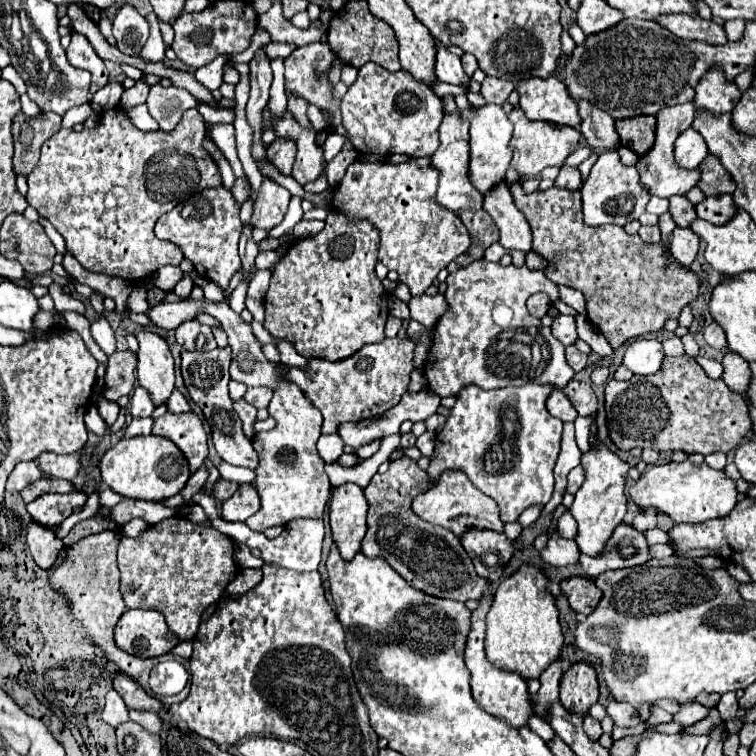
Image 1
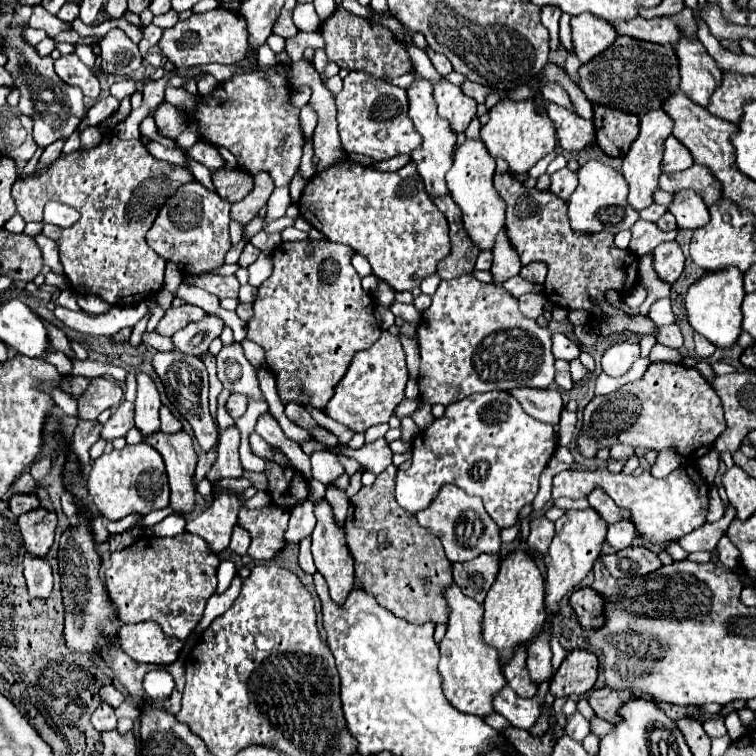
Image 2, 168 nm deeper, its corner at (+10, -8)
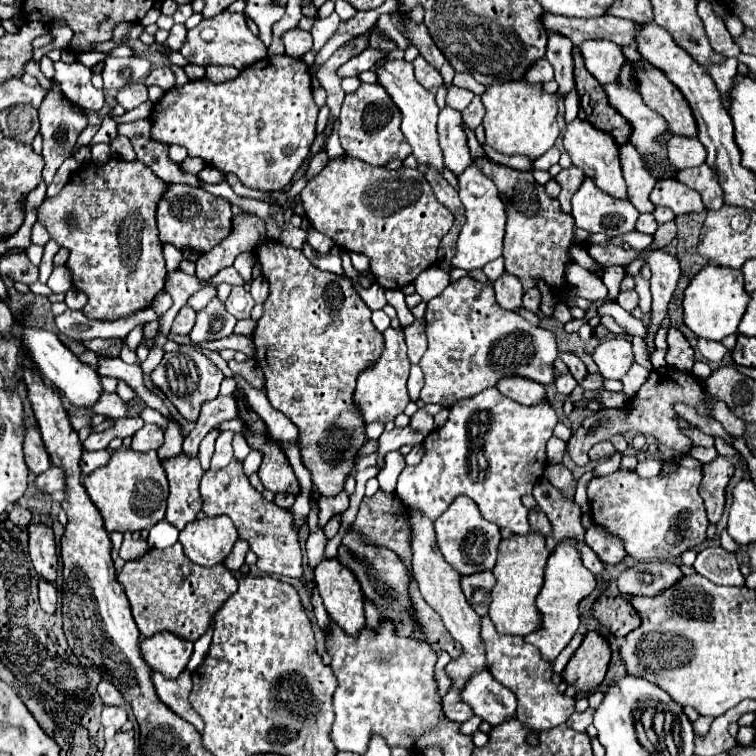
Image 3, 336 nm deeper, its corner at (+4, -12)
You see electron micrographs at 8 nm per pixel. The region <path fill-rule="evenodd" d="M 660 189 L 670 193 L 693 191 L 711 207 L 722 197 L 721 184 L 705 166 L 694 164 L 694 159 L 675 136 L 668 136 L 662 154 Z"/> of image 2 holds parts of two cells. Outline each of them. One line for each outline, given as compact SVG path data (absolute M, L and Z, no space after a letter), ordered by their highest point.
M672 135L667 137L662 155L663 158L660 166L662 173L681 172L687 170L694 163L689 149Z
M692 164L687 170L662 173L660 189L670 193L693 191L711 207L722 197L721 184L705 166Z

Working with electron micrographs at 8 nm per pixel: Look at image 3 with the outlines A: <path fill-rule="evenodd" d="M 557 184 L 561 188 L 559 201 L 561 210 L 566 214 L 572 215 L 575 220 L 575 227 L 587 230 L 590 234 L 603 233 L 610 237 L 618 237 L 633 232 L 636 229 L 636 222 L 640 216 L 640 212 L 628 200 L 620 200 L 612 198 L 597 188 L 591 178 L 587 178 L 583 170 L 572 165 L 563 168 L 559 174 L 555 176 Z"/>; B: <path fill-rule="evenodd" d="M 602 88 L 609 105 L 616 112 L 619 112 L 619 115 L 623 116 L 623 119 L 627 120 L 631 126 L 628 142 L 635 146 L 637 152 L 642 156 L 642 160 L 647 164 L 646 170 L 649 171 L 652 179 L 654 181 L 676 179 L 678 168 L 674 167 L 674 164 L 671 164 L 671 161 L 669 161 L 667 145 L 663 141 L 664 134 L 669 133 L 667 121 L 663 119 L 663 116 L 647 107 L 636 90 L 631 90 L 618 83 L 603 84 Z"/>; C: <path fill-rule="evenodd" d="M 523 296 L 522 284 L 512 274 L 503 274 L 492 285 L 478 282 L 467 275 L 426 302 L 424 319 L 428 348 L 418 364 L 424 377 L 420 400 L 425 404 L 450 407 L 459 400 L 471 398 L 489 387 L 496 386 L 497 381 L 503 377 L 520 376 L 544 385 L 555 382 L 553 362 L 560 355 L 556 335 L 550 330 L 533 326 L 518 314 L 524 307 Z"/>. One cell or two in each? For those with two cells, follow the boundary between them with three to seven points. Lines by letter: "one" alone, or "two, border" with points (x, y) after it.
A: two, border (585, 176), (570, 200), (572, 214)
B: one
C: two, border (492, 285), (496, 302), (507, 310), (517, 312)

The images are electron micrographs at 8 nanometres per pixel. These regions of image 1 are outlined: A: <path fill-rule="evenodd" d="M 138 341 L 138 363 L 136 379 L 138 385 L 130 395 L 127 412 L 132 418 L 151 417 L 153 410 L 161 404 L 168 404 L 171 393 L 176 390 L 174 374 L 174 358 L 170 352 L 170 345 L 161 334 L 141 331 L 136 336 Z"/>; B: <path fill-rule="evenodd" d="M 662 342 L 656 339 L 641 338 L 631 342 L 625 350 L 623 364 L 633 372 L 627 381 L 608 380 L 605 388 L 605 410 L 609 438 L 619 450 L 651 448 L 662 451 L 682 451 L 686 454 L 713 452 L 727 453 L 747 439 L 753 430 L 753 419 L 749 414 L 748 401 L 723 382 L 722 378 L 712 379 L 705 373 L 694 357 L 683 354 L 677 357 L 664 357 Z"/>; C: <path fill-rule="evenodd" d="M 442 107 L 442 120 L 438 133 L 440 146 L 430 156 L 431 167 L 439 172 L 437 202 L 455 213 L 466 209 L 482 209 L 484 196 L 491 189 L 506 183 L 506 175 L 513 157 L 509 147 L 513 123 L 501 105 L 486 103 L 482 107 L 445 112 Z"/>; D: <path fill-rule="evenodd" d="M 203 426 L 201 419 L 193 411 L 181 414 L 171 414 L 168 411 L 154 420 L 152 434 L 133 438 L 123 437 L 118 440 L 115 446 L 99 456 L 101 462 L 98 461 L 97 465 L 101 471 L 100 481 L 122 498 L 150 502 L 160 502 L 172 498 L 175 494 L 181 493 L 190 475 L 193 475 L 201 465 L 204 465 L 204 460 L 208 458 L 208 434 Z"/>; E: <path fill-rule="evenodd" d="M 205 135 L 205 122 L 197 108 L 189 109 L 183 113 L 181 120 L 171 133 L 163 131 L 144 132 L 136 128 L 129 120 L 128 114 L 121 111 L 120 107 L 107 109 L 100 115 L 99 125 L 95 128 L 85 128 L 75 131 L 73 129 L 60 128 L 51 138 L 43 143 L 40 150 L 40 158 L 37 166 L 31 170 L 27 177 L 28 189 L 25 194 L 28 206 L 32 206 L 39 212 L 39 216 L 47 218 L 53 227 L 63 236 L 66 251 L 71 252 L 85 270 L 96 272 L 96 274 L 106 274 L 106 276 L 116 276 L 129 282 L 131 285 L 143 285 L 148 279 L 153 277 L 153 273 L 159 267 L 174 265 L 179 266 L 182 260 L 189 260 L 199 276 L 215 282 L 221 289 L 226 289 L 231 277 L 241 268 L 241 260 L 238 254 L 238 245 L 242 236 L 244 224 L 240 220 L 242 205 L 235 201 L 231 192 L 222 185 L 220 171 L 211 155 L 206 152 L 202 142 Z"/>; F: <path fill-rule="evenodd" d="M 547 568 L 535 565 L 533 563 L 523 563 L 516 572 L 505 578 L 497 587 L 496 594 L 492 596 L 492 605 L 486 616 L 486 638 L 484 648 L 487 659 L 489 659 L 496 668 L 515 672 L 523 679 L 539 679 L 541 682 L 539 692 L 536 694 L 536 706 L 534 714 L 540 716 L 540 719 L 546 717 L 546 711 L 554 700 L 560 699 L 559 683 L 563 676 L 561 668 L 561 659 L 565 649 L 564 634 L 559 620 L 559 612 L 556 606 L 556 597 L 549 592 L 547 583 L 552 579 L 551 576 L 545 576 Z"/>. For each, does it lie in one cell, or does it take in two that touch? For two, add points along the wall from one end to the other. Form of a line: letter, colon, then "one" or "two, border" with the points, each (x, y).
A: two, border (137, 385), (140, 385), (146, 391), (155, 407)
B: two, border (664, 357), (661, 366), (653, 373), (634, 375)
C: two, border (462, 110), (460, 114), (469, 124), (468, 180), (483, 196)
D: two, border (152, 434), (164, 436), (176, 446), (186, 459), (190, 474)
E: two, border (221, 185), (187, 196), (154, 224), (153, 232), (160, 239), (171, 241), (184, 258)
F: two, border (559, 659), (552, 662), (538, 678)

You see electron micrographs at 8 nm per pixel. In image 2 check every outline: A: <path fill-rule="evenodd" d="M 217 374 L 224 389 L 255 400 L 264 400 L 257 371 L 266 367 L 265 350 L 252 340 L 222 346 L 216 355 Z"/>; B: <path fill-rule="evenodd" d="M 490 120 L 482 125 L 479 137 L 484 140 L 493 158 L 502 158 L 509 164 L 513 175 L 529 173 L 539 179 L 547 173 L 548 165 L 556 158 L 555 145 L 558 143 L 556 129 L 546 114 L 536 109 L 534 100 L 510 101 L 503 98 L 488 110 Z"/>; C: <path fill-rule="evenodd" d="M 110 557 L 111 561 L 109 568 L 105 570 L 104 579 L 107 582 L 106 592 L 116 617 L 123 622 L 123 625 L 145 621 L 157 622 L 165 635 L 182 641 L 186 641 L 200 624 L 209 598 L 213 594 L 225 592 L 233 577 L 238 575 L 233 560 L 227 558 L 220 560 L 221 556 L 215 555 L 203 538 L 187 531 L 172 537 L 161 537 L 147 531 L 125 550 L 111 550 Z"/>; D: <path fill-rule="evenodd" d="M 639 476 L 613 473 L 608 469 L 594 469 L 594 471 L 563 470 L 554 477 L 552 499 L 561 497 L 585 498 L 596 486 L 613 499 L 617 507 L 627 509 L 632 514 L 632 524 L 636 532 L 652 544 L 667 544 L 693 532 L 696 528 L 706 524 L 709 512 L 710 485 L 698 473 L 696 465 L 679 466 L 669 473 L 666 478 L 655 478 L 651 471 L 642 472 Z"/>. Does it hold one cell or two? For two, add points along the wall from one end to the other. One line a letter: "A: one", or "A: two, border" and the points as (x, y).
A: two, border (241, 343), (246, 359), (257, 370)
B: two, border (554, 151), (542, 157), (527, 172)
C: two, border (220, 560), (216, 567), (216, 592)
D: one

